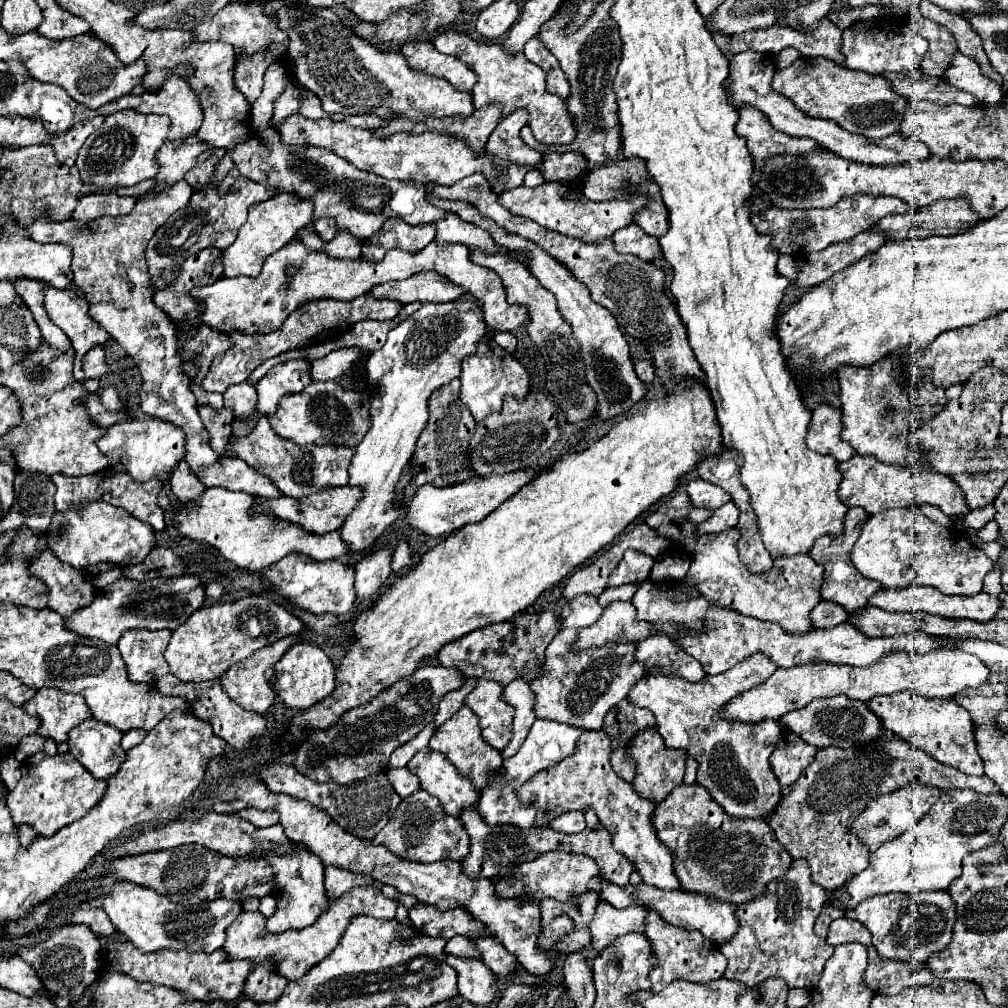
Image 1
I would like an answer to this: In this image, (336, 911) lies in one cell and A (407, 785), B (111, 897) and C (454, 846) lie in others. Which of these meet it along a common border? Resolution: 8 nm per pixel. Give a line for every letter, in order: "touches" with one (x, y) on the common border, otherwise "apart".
A: apart
B: touches (228, 927)
C: apart

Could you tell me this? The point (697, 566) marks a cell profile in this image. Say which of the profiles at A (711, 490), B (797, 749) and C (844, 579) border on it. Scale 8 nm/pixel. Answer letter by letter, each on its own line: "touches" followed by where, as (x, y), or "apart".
A: touches (689, 499)
B: apart
C: touches (823, 570)

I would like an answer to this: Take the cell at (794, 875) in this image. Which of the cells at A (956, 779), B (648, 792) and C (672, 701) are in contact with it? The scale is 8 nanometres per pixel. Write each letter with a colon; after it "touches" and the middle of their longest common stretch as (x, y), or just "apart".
A: touches (810, 873)
B: apart
C: apart

